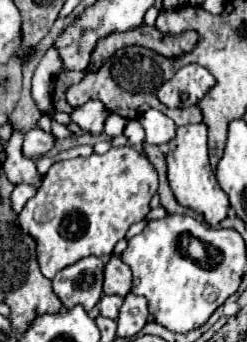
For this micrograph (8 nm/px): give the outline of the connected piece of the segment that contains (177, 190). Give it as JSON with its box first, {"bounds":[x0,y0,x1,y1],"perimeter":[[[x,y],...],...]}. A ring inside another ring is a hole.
{"bounds":[167,124,229,226],"perimeter":[[[187,124],[177,128],[175,140],[169,144],[167,154],[167,178],[171,184],[171,190],[181,206],[187,206],[195,212],[199,212],[207,224],[217,226],[229,212],[229,198],[219,188],[215,180],[215,172],[209,166],[207,156],[207,126],[205,124]]]}

